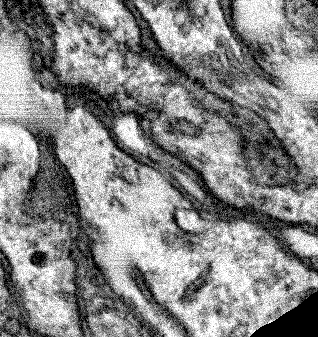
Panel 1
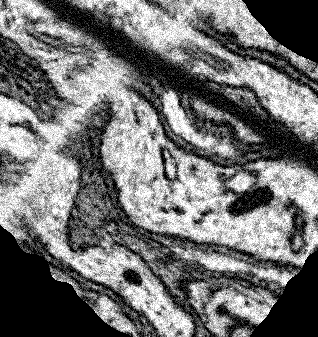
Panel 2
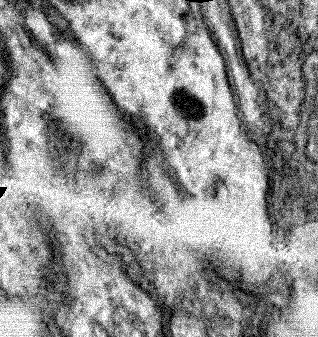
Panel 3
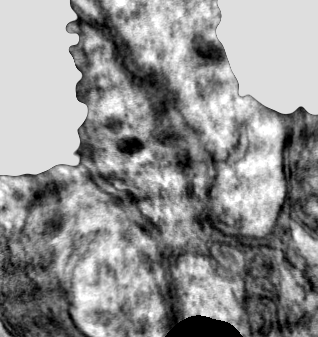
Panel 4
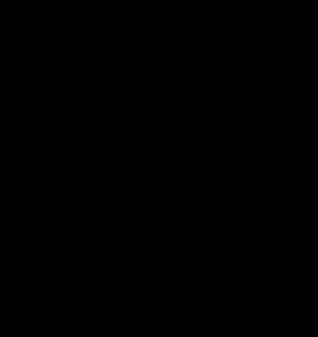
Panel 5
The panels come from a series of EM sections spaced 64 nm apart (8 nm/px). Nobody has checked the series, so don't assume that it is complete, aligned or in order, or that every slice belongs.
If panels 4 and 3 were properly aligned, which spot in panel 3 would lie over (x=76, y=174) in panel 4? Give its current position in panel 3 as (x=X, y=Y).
(x=73, y=232)

